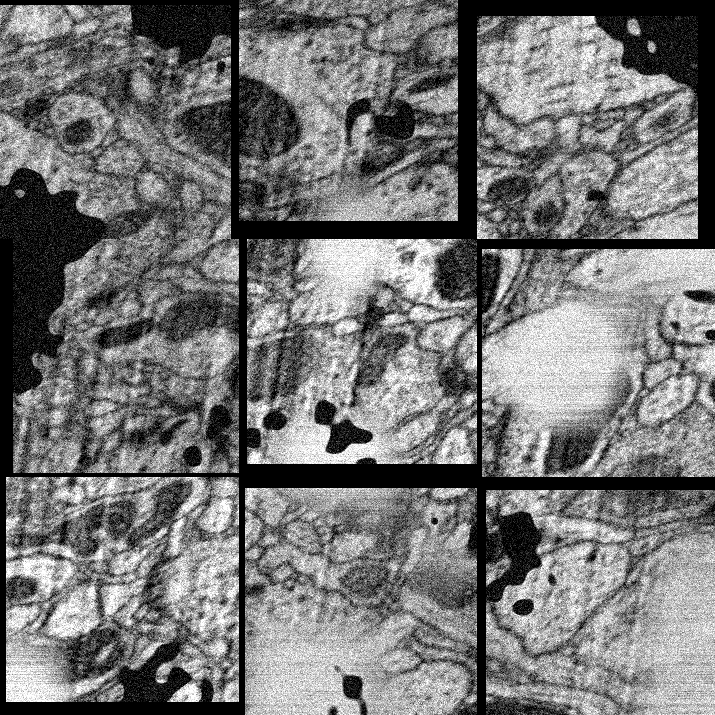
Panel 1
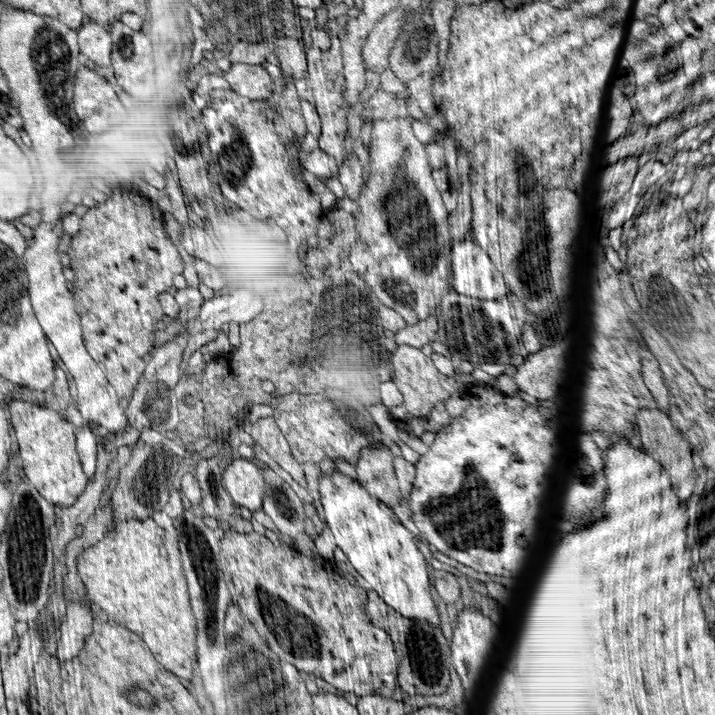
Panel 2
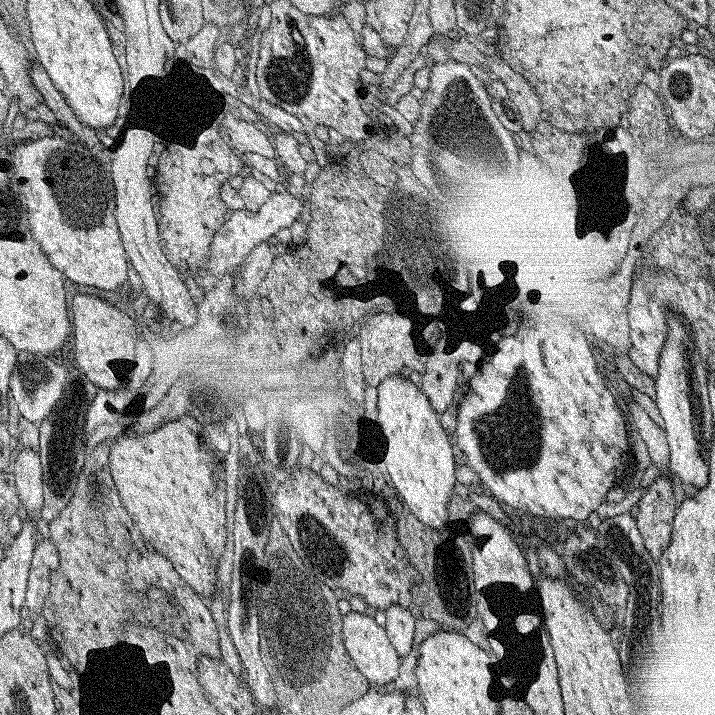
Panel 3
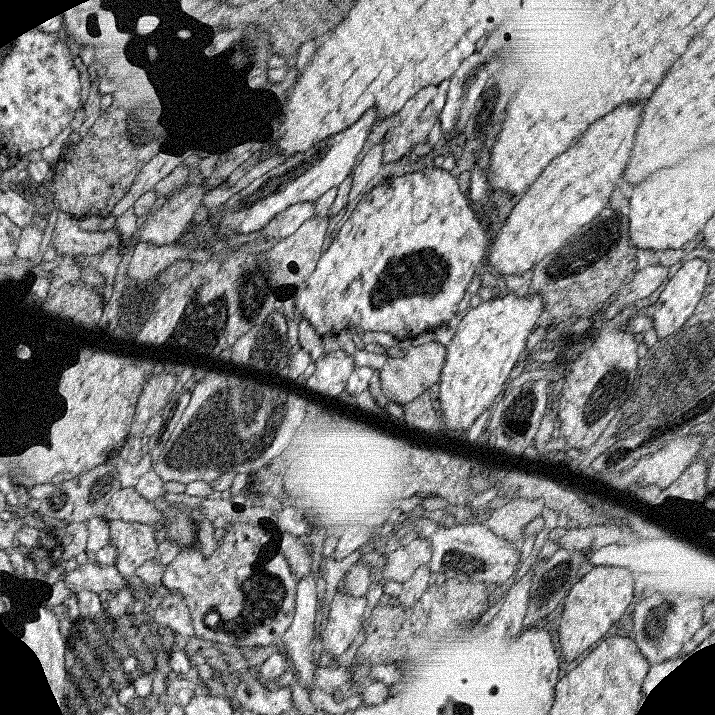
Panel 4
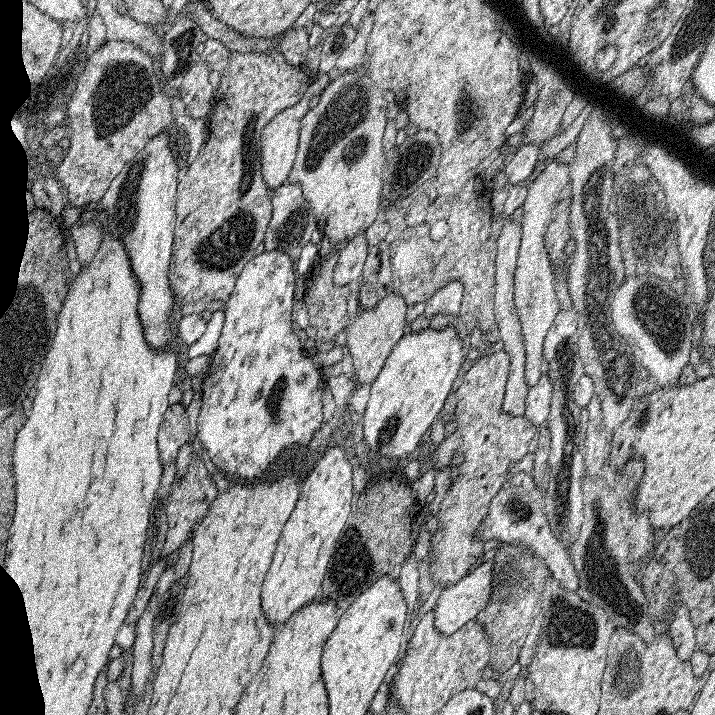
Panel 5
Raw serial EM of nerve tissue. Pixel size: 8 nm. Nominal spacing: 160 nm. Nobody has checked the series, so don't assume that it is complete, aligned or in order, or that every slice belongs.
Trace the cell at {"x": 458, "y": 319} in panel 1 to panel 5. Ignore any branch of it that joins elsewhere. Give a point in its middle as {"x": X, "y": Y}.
{"x": 370, "y": 338}

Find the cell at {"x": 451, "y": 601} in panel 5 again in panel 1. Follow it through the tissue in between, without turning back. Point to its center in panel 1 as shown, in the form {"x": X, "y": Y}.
{"x": 669, "y": 398}

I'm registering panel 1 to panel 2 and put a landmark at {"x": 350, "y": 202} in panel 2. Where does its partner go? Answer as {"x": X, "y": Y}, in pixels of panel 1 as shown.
{"x": 170, "y": 373}

